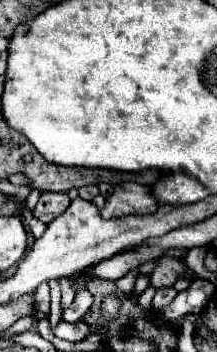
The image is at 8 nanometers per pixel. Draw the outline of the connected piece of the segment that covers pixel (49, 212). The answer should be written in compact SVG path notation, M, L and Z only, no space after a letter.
M44 191L38 199L38 205L32 209L32 215L36 219L40 219L42 223L50 223L54 217L62 215L66 211L66 207L70 205L70 199L66 193L50 193Z

